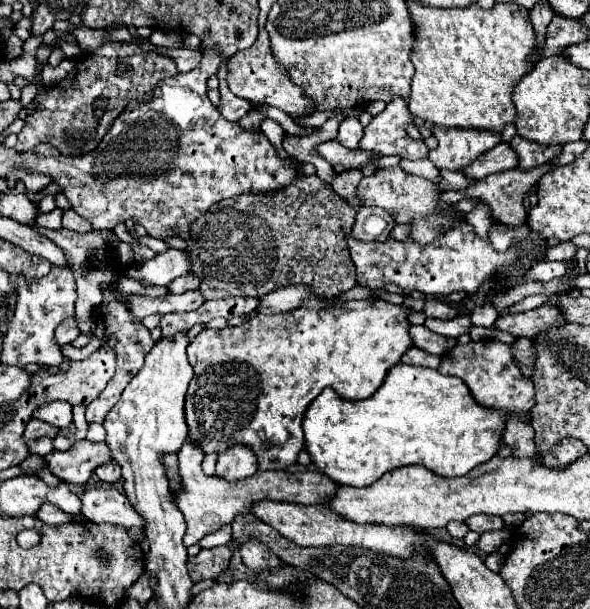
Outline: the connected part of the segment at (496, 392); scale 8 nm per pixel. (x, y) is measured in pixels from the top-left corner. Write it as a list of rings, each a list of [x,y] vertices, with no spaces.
[[[469,341],[467,345],[455,345],[449,353],[441,357],[441,365],[437,367],[443,375],[455,375],[467,383],[471,389],[471,395],[487,407],[501,407],[507,413],[521,413],[529,415],[531,407],[535,405],[535,391],[533,383],[521,375],[519,367],[513,363],[513,355],[509,351],[509,345],[499,341]]]

